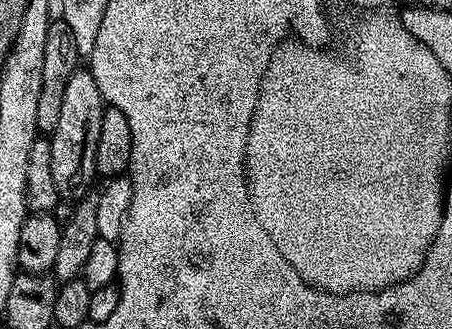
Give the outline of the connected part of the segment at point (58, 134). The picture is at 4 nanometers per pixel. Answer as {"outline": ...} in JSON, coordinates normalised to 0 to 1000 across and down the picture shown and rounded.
{"outline":[[[173,210],[157,246],[148,246],[148,271],[139,280],[139,334],[108,422],[113,529],[122,538],[122,574],[137,608],[168,611],[199,590],[204,568],[197,565],[215,532],[210,441],[219,441],[219,380],[228,380],[235,322],[206,225],[195,210]]]}

